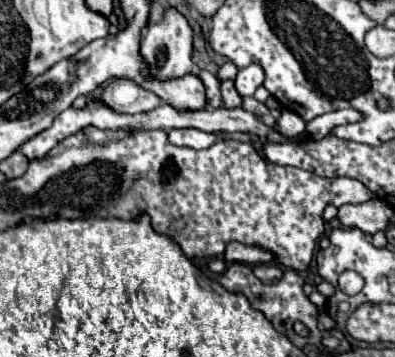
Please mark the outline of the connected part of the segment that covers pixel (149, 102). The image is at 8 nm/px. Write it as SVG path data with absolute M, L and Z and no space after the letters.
M115 79L111 81L99 99L103 105L113 109L115 113L145 113L161 105L161 99L155 97L155 93L145 91L141 85L129 81L129 79Z

